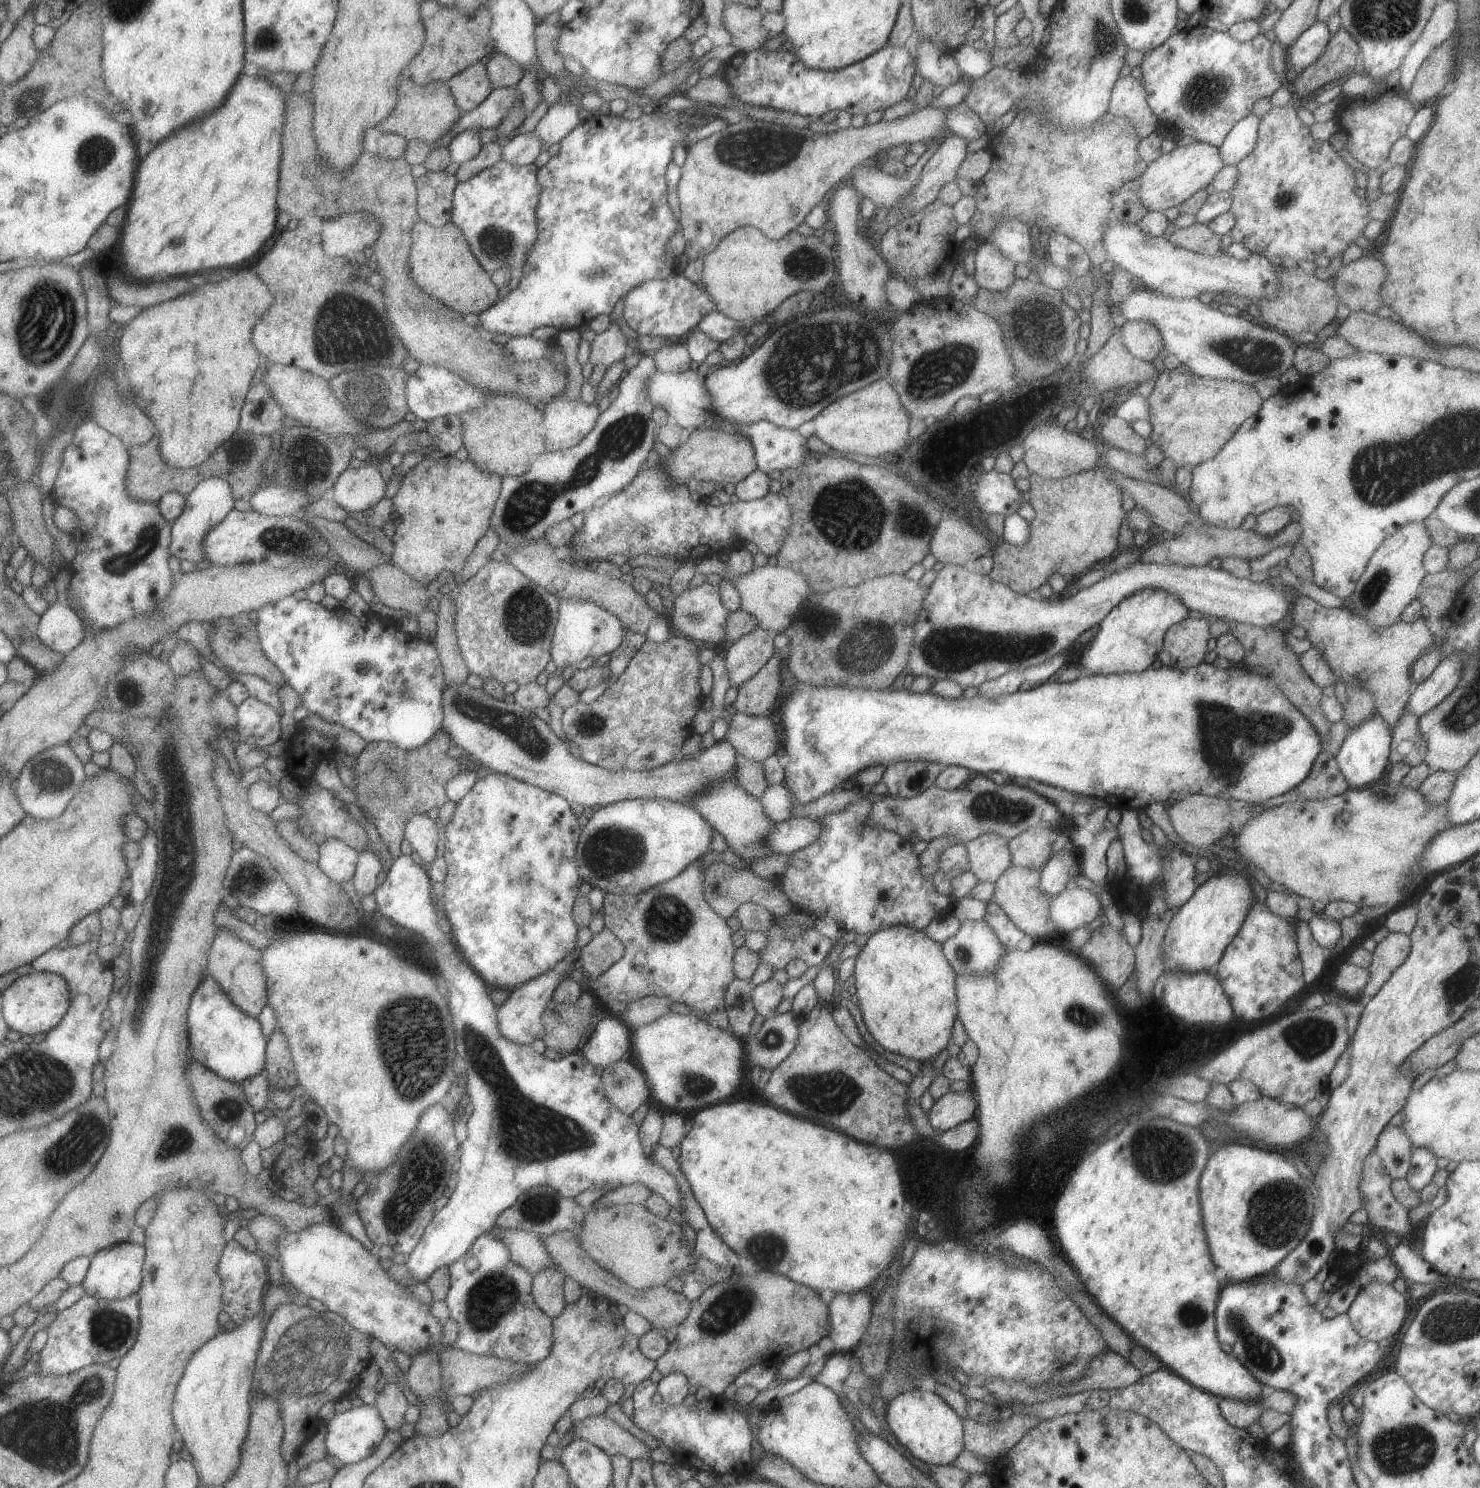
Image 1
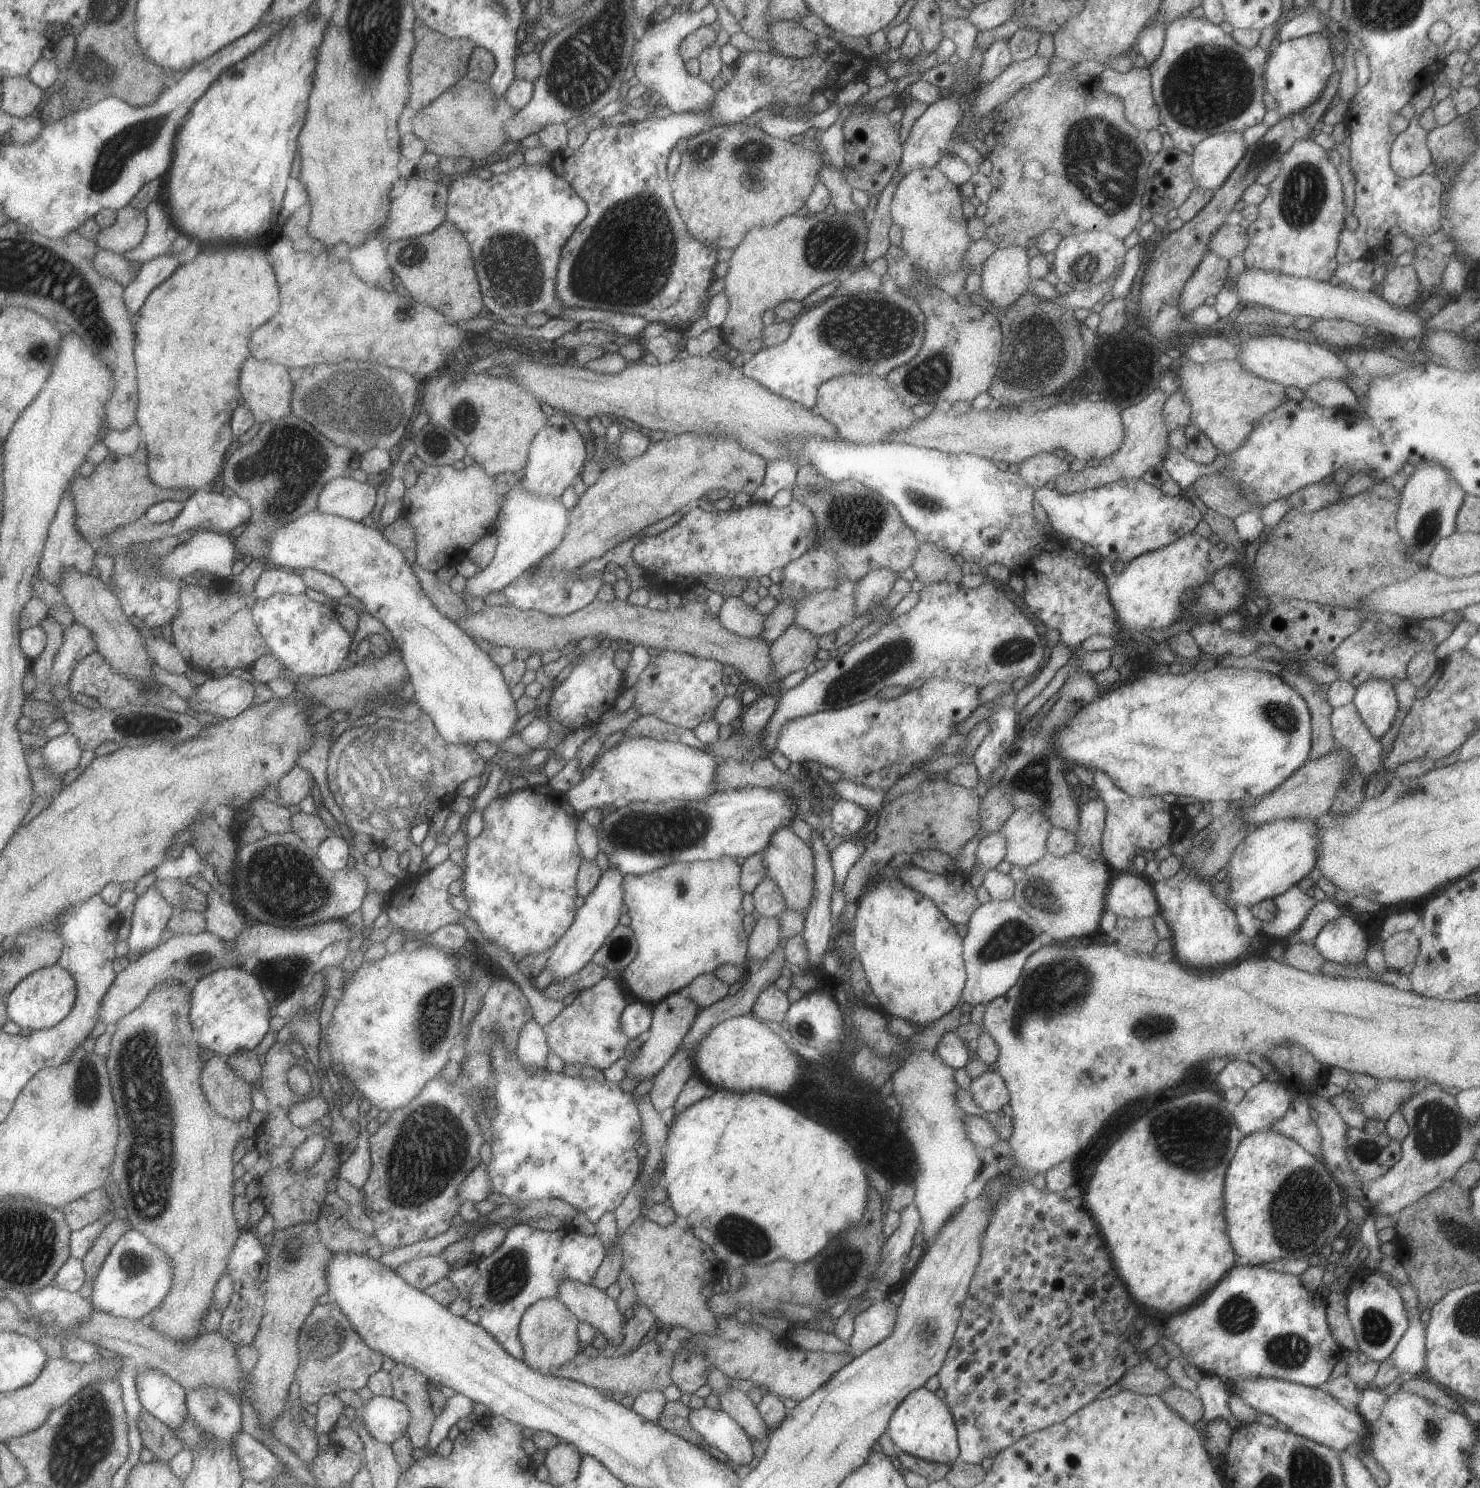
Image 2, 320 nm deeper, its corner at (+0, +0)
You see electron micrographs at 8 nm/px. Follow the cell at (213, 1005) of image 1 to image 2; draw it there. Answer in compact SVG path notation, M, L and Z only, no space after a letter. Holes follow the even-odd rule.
M229 967L215 971L197 981L192 990L193 1007L190 1019L196 1034L199 1034L198 1039L203 1049L227 1058L239 1051L253 1051L253 1048L259 1044L259 1040L263 1038L267 1024L269 1024L269 1004L261 992L261 984L255 978L255 974L246 972L241 967Z

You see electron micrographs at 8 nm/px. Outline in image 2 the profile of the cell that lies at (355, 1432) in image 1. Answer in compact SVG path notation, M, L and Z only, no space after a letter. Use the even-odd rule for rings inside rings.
M373 1395L361 1407L361 1416L367 1432L375 1440L390 1445L406 1432L410 1419L403 1402L393 1397Z

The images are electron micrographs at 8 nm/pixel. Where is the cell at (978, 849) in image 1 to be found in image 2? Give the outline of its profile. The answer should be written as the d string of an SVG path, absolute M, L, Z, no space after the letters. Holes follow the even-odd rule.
M1019 807L1000 828L1006 838L1006 855L1011 866L1025 867L1045 853L1046 840L1053 828L1048 816L1033 807Z

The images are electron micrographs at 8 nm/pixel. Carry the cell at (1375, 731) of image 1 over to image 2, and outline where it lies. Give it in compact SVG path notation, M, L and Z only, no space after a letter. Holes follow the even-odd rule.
M1369 679L1359 683L1352 703L1370 734L1378 739L1395 718L1395 693L1392 684L1386 680Z

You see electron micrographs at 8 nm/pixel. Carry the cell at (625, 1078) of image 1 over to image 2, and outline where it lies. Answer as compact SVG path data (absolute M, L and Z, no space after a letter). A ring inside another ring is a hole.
M677 991L667 995L652 1006L652 1021L648 1031L650 1032L648 1039L640 1046L638 1054L629 1060L626 1068L626 1076L637 1077L640 1082L655 1076L656 1072L667 1062L672 1052L684 1040L685 1034L690 1029L699 1008L695 1003L686 996L684 991Z

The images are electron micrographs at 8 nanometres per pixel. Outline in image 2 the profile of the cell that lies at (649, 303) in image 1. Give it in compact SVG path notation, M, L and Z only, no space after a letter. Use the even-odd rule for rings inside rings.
M523 163L518 168L509 170L506 173L493 175L488 180L479 179L472 173L466 172L459 174L456 180L448 186L446 213L444 218L449 222L452 222L465 237L465 240L469 243L472 259L474 262L475 274L481 289L482 303L487 310L491 311L491 314L499 316L499 318L505 318L505 316L520 316L525 319L529 314L535 314L535 312L543 312L547 315L547 318L562 318L563 320L573 320L573 322L581 323L585 322L601 322L601 324L607 324L614 329L615 335L622 335L627 337L629 341L639 340L641 332L648 321L643 317L636 317L633 315L624 315L621 313L612 313L611 311L602 311L601 309L584 309L581 307L568 307L557 295L556 295L556 270L559 264L559 259L562 253L563 245L567 242L569 236L575 225L579 224L579 221L584 218L586 213L586 204L579 198L579 195L567 184L566 180L563 180L562 176L555 174L552 171L552 166L547 165L528 165Z

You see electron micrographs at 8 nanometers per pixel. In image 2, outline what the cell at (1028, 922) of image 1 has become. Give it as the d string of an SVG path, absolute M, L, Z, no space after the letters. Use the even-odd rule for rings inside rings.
M1076 850L1072 853L1056 857L1045 853L1038 861L1027 866L1023 877L1015 883L1013 900L1036 920L1043 932L1046 932L1055 942L1065 938L1089 936L1099 926L1104 908L1104 898L1110 885L1114 871L1102 859L1088 859Z

